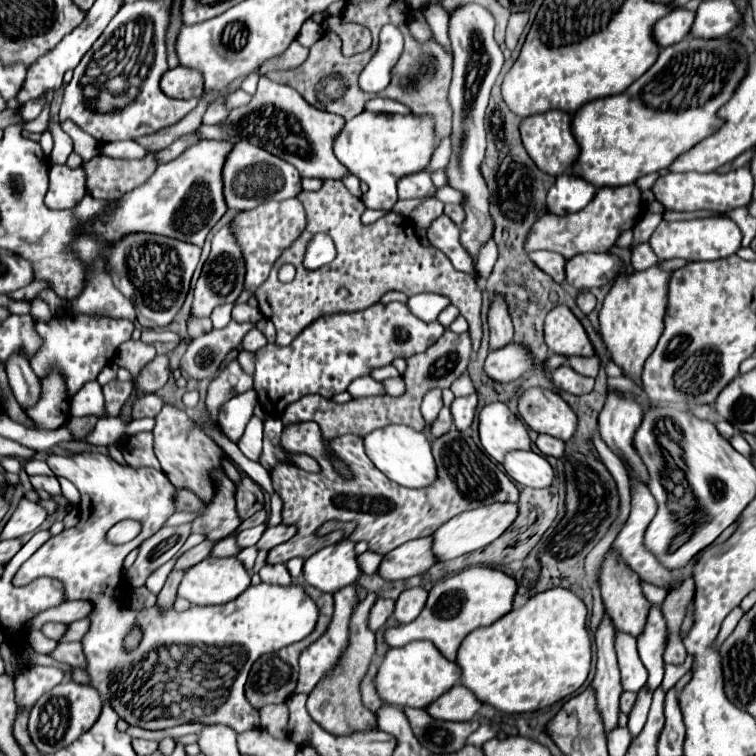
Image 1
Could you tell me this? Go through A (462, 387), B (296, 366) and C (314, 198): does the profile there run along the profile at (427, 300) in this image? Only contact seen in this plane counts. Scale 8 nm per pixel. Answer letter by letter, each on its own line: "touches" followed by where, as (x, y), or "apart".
A: apart
B: touches (417, 316)
C: touches (433, 293)

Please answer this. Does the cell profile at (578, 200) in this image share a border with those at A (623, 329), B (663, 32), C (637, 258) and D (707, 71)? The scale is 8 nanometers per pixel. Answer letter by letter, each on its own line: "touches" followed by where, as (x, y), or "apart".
A: apart
B: apart
C: apart
D: touches (583, 179)

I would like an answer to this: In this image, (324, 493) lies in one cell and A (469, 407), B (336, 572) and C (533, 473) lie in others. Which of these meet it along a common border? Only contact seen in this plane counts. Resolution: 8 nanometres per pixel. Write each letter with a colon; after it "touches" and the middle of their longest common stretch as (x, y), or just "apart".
A: touches (459, 430)
B: touches (324, 547)
C: touches (507, 474)

